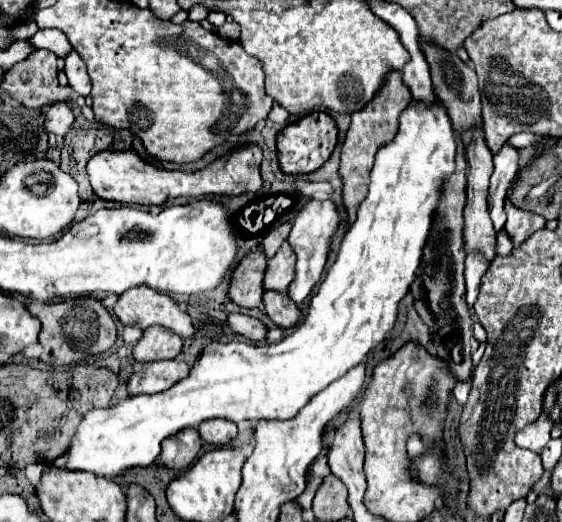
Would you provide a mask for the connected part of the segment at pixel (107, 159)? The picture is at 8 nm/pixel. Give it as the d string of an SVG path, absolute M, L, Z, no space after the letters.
M247 144L231 152L223 164L221 160L213 160L203 170L195 170L195 172L157 168L145 162L135 150L103 150L89 160L87 172L89 172L91 188L99 198L115 200L121 204L139 204L139 206L157 204L159 206L167 198L177 198L177 196L199 198L207 194L235 196L243 192L257 192L263 184L259 174L261 162L263 162L263 150L259 148L259 144Z

